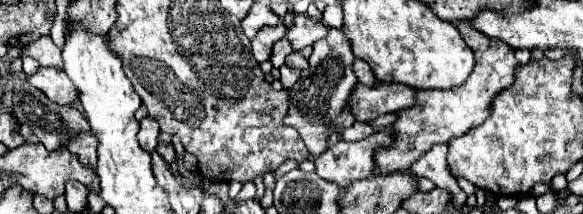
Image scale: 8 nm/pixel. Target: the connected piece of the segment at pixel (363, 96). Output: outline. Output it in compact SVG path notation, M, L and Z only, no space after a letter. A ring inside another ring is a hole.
M379 82L373 88L363 84L355 86L349 104L359 122L369 122L385 112L413 106L413 98L415 90L411 86L401 86L395 82L393 84Z

